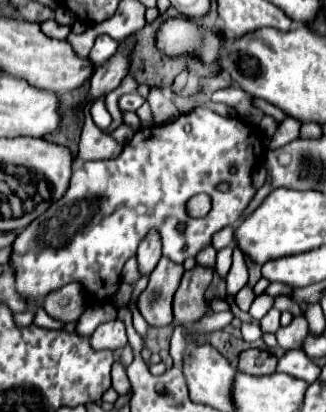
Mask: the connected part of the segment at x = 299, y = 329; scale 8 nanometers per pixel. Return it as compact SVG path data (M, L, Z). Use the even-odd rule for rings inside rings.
M304 315L294 317L290 325L280 327L276 331L276 339L282 349L300 349L306 335L308 335L308 323L306 323Z

